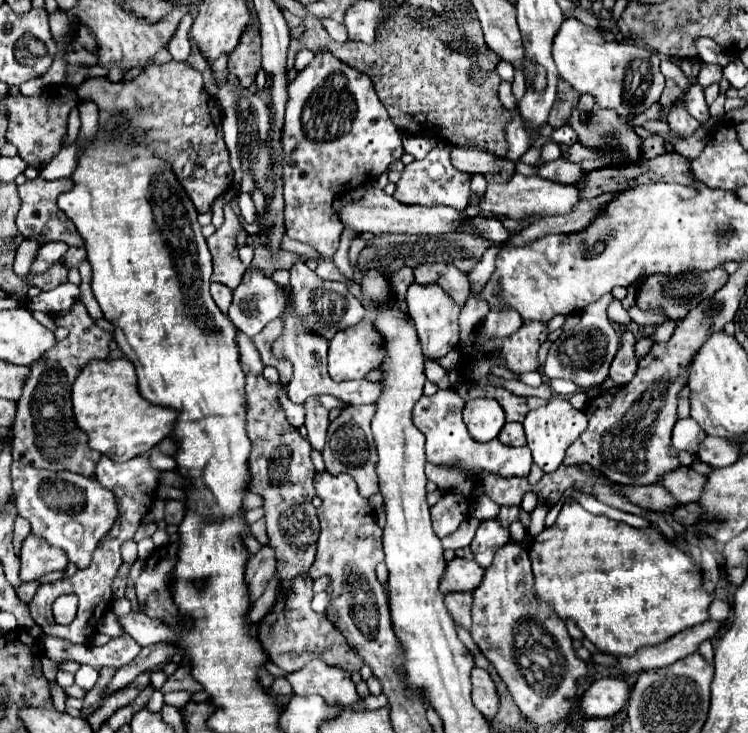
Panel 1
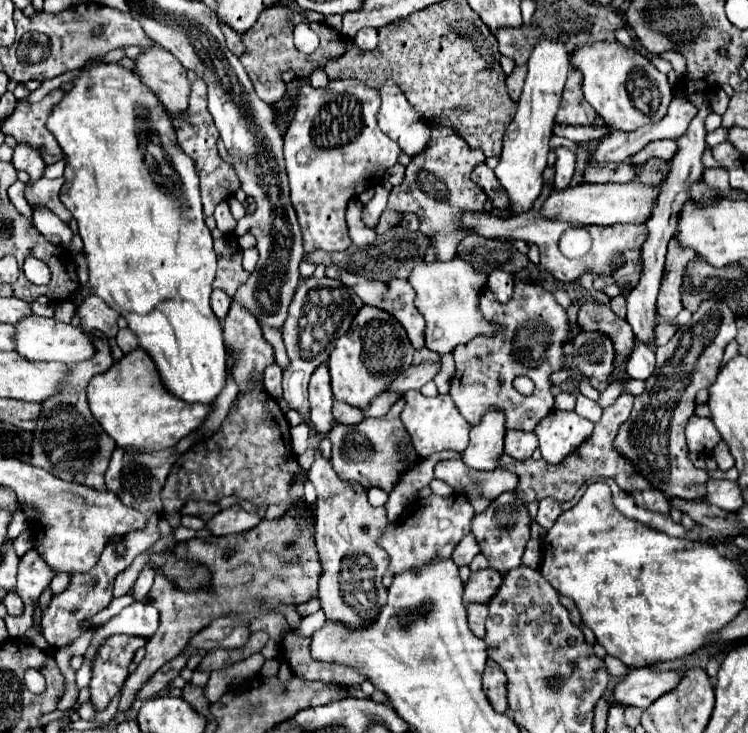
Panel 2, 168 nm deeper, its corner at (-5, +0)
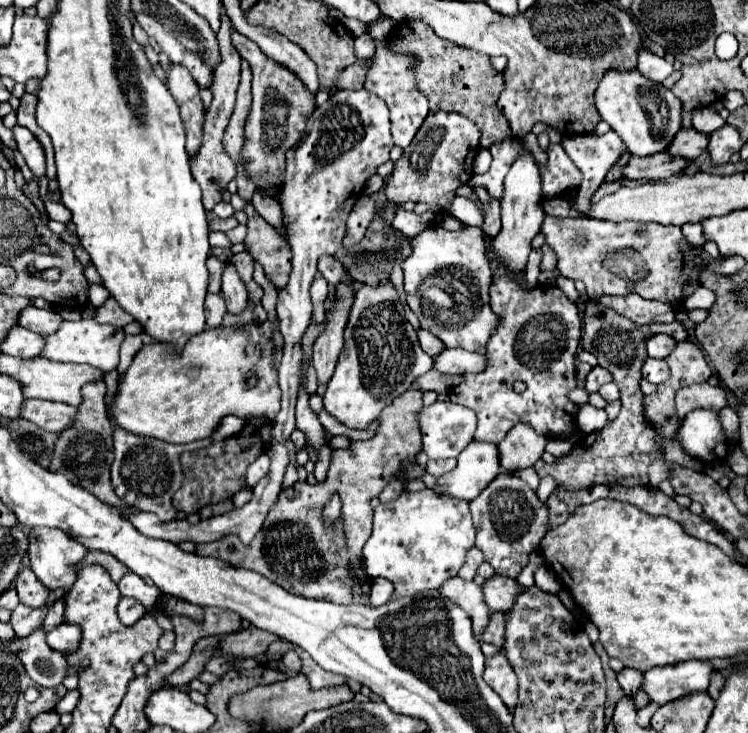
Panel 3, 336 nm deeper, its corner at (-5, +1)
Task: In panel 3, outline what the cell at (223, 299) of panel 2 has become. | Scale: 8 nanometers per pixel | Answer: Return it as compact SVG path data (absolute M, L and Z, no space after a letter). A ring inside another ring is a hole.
M208 293L206 295L206 327L220 327L222 325L222 317L226 313L226 303L220 295Z

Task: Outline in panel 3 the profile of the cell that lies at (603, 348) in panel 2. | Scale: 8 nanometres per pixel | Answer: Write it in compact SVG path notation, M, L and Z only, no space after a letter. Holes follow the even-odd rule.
M594 367L594 369L588 373L586 381L584 381L584 389L586 389L588 393L596 393L604 383L610 383L610 381L612 381L612 375L610 375L606 369Z

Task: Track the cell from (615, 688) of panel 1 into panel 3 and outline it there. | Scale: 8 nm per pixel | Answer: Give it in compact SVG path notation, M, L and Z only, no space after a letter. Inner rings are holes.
M684 661L674 667L656 667L644 673L642 689L648 691L652 703L664 705L690 693L708 691L714 671L710 661Z

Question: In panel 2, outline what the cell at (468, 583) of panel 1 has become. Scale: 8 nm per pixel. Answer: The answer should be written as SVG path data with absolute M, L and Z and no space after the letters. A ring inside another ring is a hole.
M494 568L478 570L470 574L470 580L464 584L463 603L480 602L486 604L488 598L492 598L502 582L502 574Z

